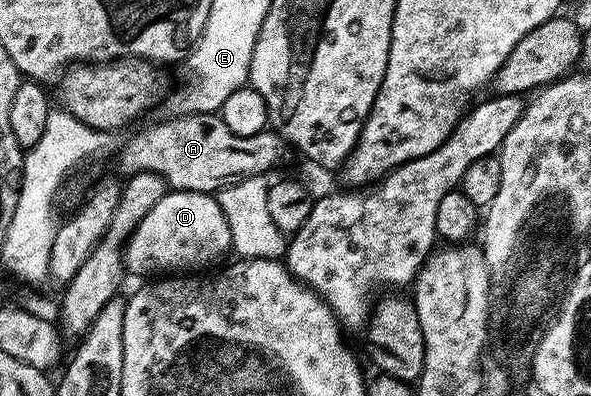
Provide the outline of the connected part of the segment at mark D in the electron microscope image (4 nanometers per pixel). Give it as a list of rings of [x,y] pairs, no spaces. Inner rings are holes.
[[[179,189],[177,191],[167,191],[162,196],[160,203],[156,203],[156,207],[152,207],[152,211],[148,211],[148,215],[144,215],[144,219],[140,219],[140,223],[134,229],[134,232],[127,238],[124,246],[124,260],[126,263],[126,273],[132,275],[135,273],[138,277],[146,277],[142,279],[154,279],[159,275],[190,275],[195,271],[202,271],[198,269],[206,269],[213,263],[217,257],[222,257],[225,253],[229,254],[230,248],[230,232],[228,231],[228,219],[224,219],[224,211],[220,211],[220,203],[217,196],[208,193],[197,193],[196,191],[184,191]]]

